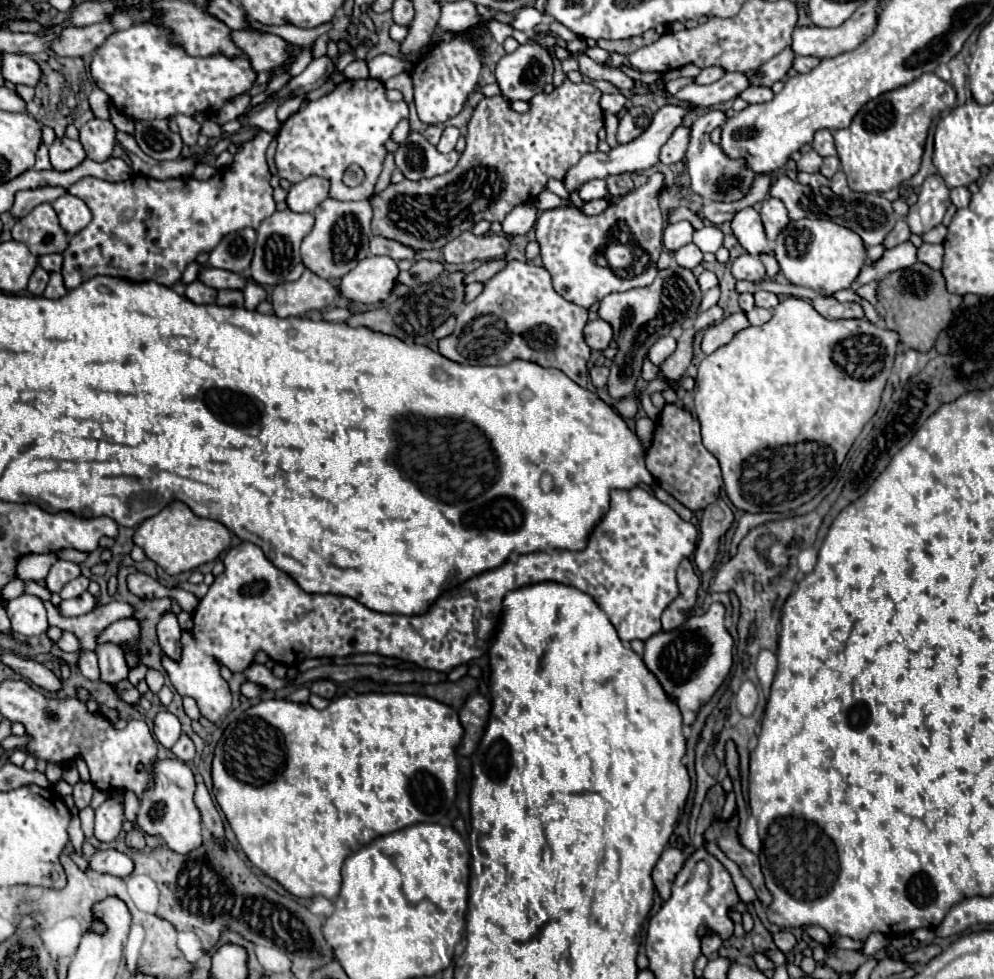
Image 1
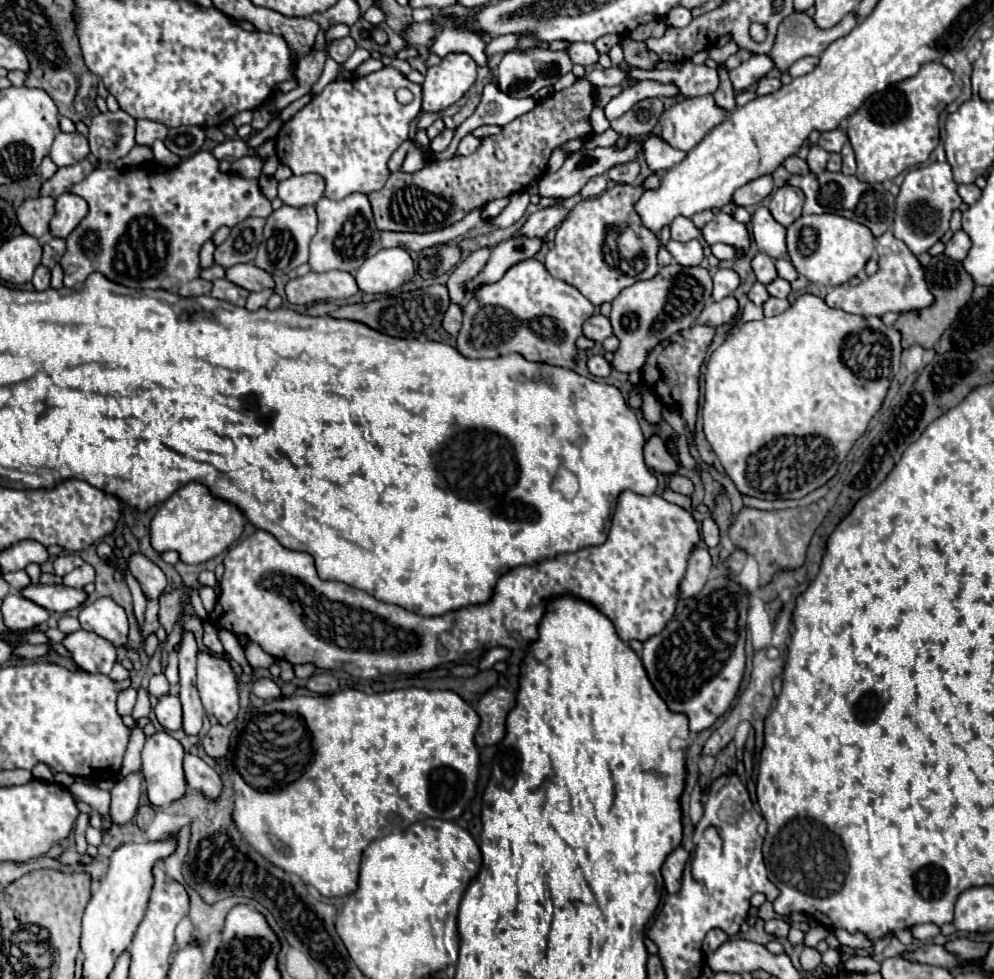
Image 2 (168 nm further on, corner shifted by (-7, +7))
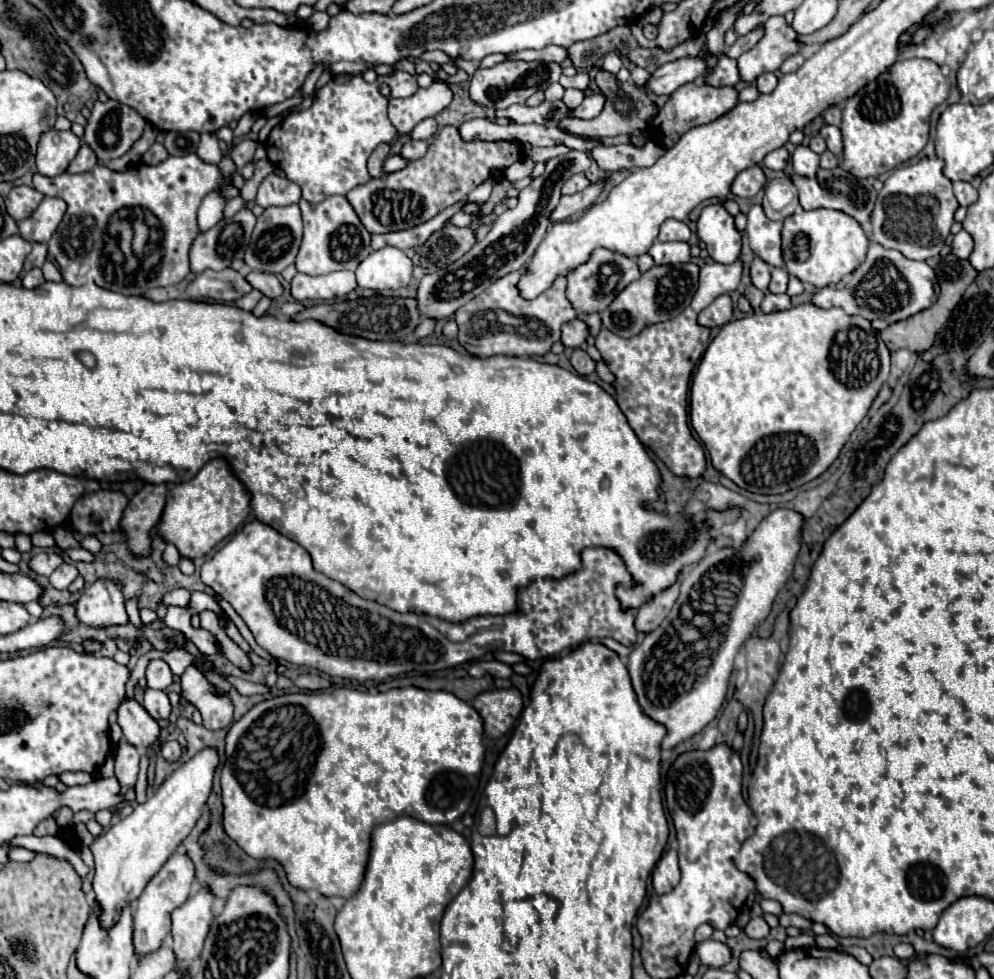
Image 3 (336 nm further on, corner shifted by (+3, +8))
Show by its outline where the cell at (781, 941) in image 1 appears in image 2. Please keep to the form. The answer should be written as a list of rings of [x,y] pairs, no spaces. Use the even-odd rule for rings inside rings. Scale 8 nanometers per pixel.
[[[771,919],[765,923],[765,933],[769,933],[771,937],[779,939],[779,937],[787,937],[789,933],[789,923],[785,919]]]

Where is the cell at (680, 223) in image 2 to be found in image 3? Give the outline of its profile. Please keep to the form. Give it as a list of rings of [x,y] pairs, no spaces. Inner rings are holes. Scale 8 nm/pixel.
[[[665,220],[665,222],[661,224],[661,232],[659,232],[659,240],[661,240],[661,242],[671,242],[671,240],[687,242],[689,236],[691,236],[691,230],[687,228],[685,222]]]

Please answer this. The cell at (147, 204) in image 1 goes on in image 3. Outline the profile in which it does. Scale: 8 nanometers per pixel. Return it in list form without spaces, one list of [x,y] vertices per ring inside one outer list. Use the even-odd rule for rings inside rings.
[[[197,154],[169,156],[157,166],[139,162],[125,172],[113,172],[107,166],[95,166],[87,174],[59,174],[53,178],[35,172],[33,186],[45,196],[57,196],[67,202],[67,212],[47,244],[47,260],[57,262],[63,280],[71,286],[93,280],[101,288],[127,296],[143,296],[151,288],[179,284],[189,274],[189,248],[199,234],[197,208],[201,200],[217,190],[223,190],[225,200],[239,196],[233,184],[223,182],[219,166],[203,162]],[[135,208],[141,208],[145,216],[143,222],[129,222],[131,230],[135,230],[131,240],[135,258],[127,258],[119,232],[123,224],[121,210]],[[147,244],[153,248],[149,250]]]

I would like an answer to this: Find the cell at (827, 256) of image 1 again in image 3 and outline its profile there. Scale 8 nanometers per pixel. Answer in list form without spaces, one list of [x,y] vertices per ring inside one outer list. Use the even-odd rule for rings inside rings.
[[[799,210],[783,222],[783,260],[787,272],[801,282],[809,282],[815,288],[837,284],[843,276],[851,274],[865,258],[869,240],[863,234],[859,222],[839,210]]]

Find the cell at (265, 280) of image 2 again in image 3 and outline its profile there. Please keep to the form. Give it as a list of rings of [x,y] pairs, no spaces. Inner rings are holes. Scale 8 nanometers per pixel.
[[[249,272],[249,274],[245,276],[245,280],[247,280],[253,288],[257,288],[259,292],[263,292],[263,294],[269,296],[269,298],[277,298],[277,296],[283,292],[279,280],[277,280],[273,274],[267,274],[267,272]]]

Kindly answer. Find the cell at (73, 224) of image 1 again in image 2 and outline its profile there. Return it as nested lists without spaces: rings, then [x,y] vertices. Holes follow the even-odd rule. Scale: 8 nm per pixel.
[[[73,193],[59,195],[57,203],[55,203],[55,215],[49,221],[51,235],[65,239],[79,225],[79,221],[87,215],[87,211],[89,211],[89,207],[87,207],[85,199],[73,195]]]

